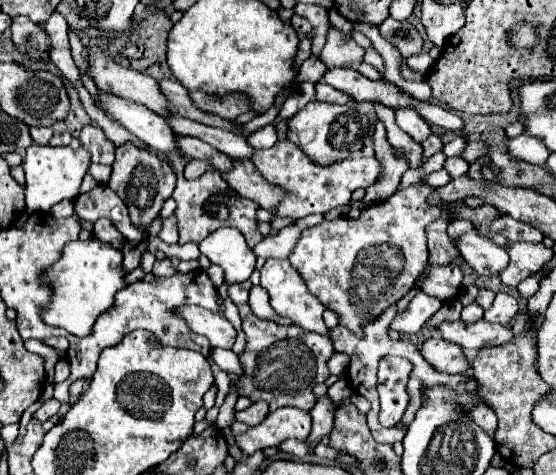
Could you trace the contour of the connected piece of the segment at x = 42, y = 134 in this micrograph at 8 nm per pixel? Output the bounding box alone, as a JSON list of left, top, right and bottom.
[31,126,53,144]

